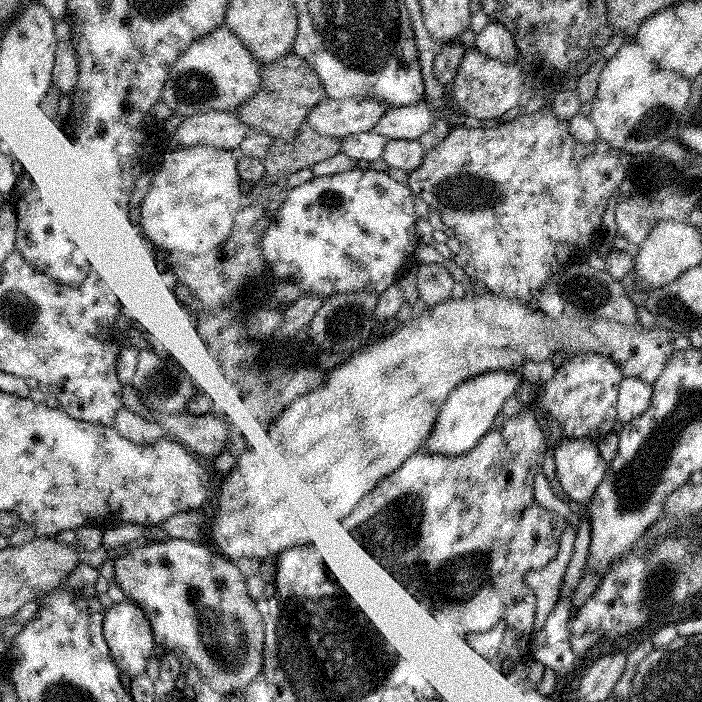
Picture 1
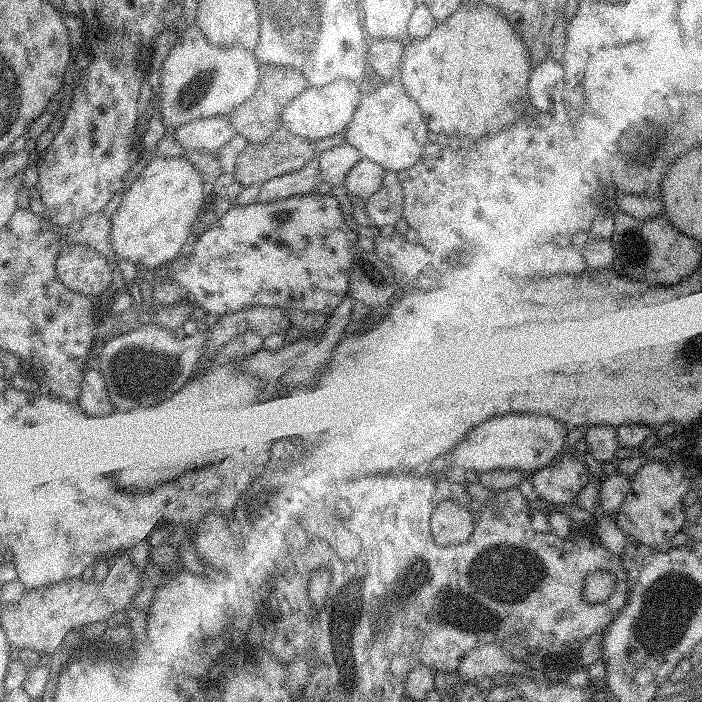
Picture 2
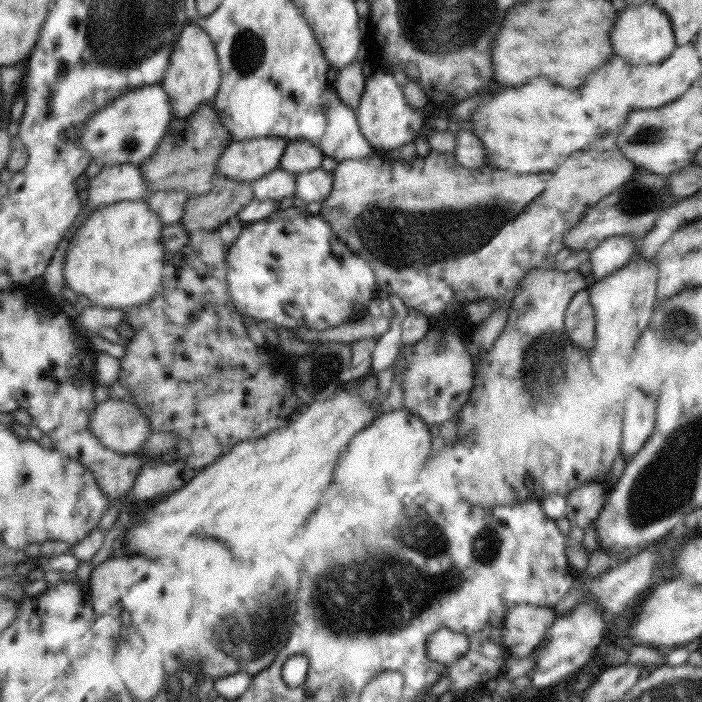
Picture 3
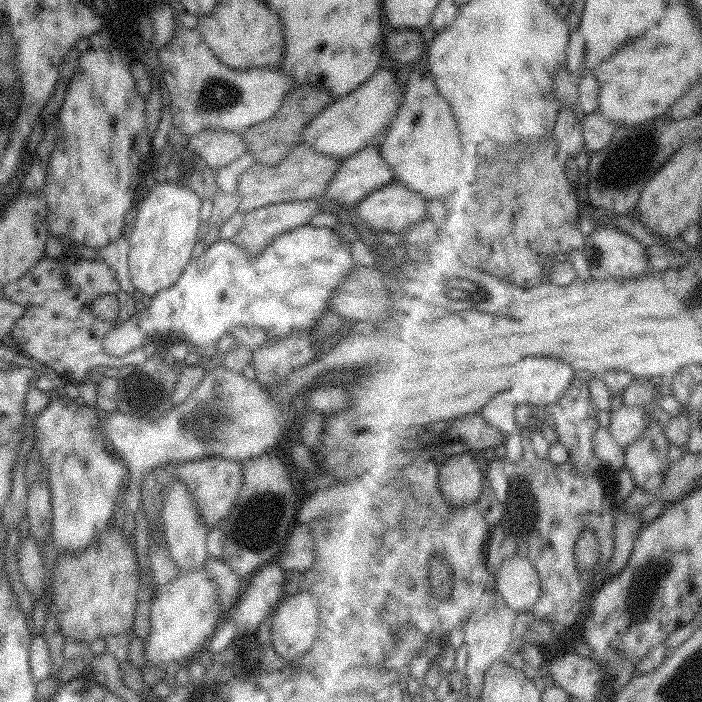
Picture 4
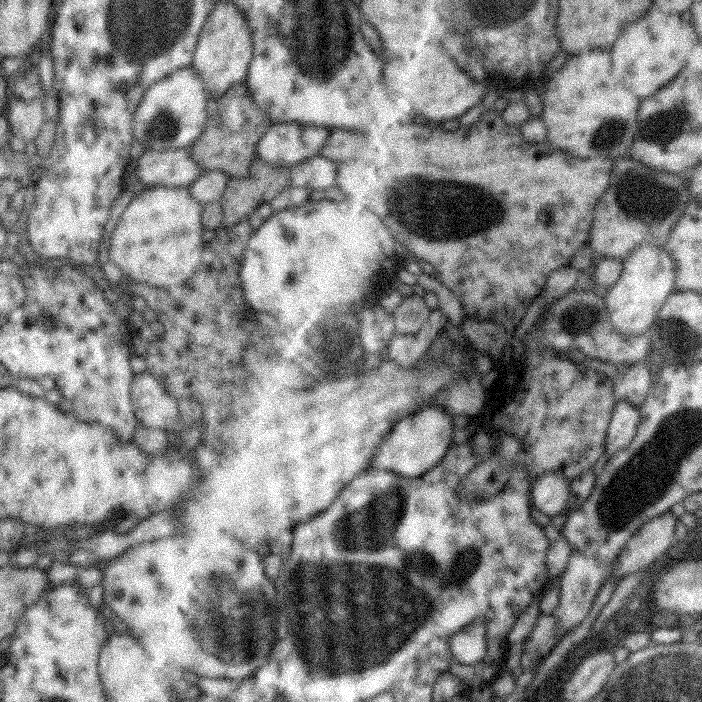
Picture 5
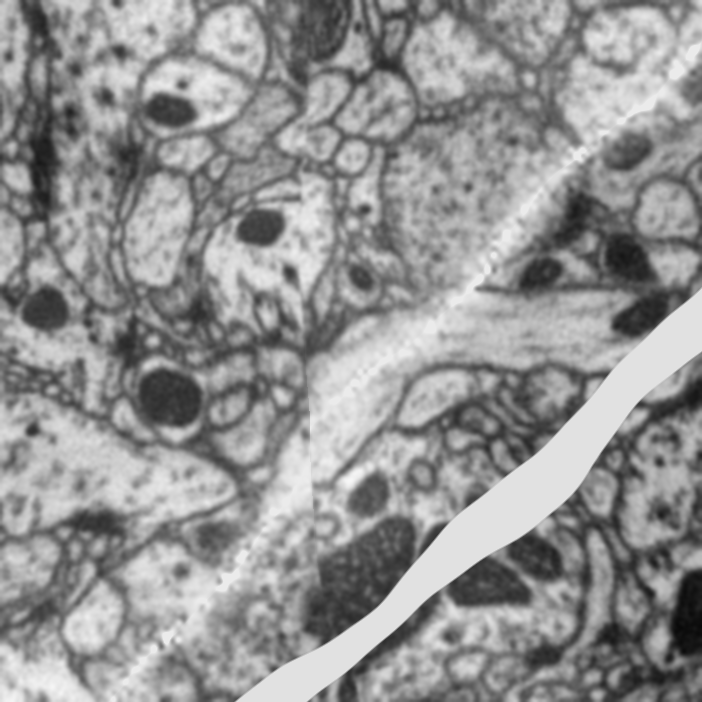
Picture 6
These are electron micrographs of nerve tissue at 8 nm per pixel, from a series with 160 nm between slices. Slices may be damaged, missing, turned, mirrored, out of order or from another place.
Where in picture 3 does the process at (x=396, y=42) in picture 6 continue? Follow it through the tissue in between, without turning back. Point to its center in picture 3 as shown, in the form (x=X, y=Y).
(x=350, y=83)

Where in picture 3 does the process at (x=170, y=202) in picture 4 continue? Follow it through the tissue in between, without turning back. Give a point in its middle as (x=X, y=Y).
(x=114, y=259)

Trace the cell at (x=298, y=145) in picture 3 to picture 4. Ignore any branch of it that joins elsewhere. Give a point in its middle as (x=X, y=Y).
(x=423, y=142)

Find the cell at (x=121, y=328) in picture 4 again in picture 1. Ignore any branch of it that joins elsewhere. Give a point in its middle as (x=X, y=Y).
(x=351, y=227)

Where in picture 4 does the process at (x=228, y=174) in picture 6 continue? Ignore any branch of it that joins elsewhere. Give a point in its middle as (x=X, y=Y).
(x=296, y=181)

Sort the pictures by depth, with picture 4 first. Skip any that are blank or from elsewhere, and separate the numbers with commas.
4, 2, 6, 1, 5, 3

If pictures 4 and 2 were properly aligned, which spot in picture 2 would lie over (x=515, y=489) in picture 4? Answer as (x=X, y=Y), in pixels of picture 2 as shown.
(x=501, y=556)

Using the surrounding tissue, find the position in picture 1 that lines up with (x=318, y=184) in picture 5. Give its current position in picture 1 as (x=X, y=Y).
(x=356, y=155)

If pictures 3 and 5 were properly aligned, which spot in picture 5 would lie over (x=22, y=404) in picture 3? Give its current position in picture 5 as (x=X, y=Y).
(x=50, y=380)

